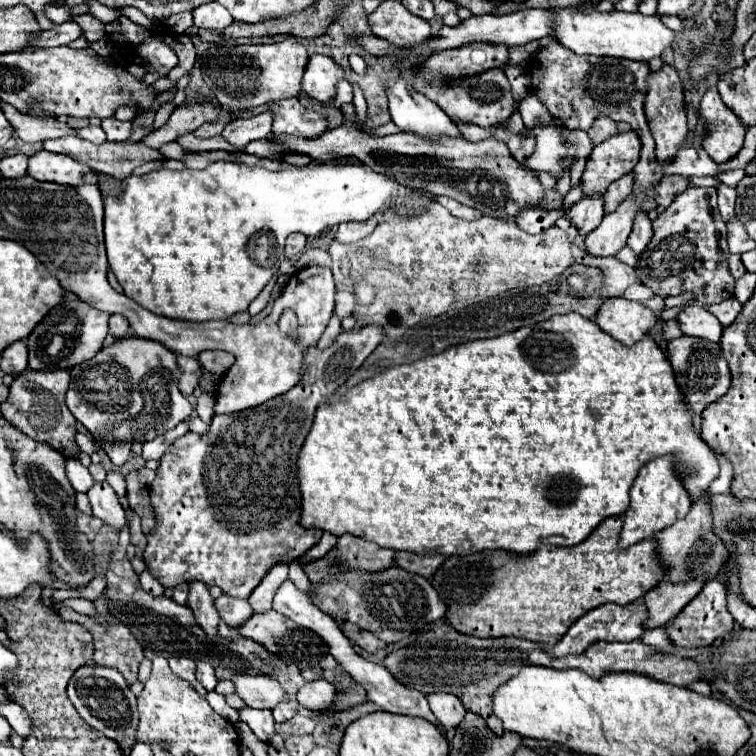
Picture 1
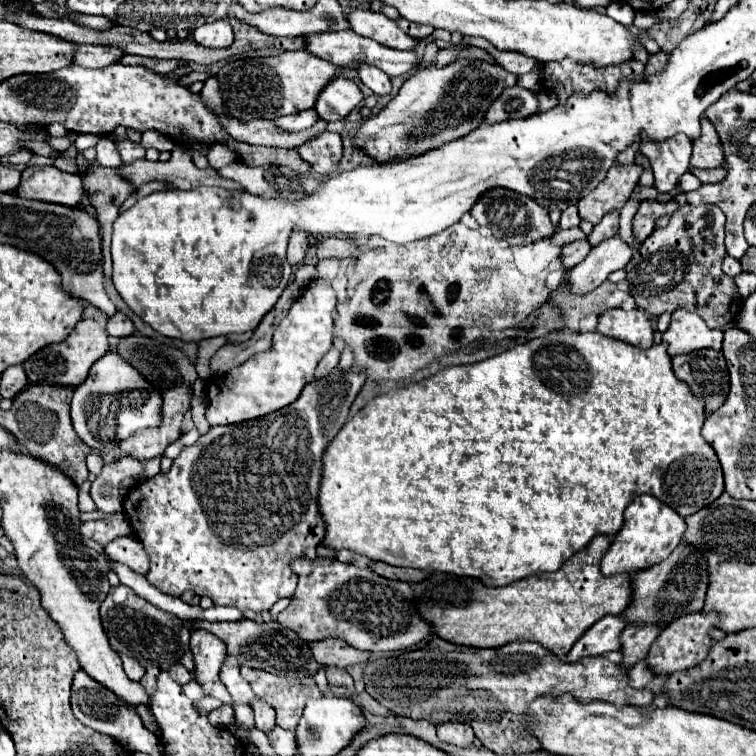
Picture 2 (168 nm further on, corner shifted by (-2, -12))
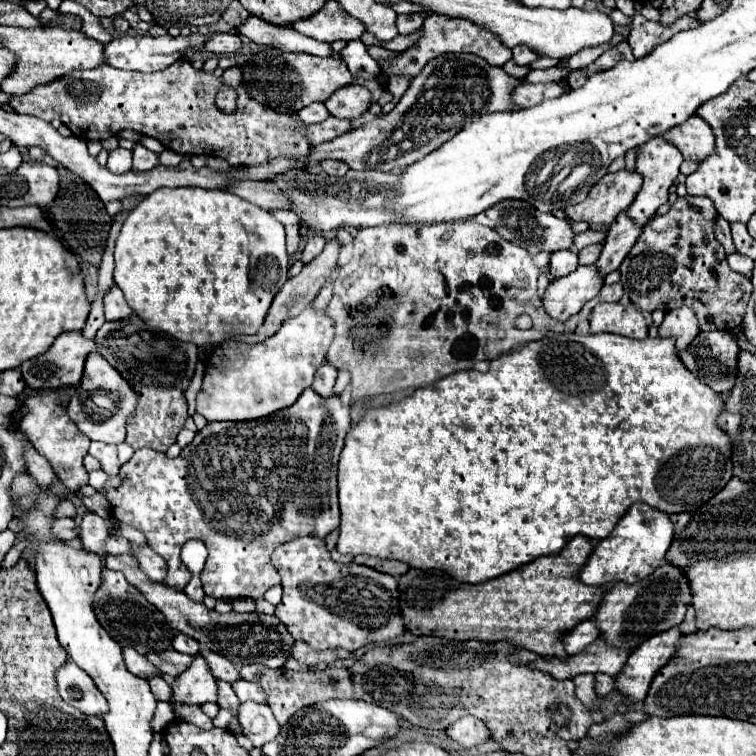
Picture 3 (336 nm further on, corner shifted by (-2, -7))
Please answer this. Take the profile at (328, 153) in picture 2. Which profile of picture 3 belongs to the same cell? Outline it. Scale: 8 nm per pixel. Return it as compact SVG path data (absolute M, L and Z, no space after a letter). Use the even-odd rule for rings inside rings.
M323 161L321 163L321 167L323 167L323 171L327 173L327 175L331 175L331 177L343 177L347 171L349 171L349 167L343 163L343 161Z

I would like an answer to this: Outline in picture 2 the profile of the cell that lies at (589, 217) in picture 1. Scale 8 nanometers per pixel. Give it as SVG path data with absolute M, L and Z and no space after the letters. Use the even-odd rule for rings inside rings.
M587 238L571 242L571 244L565 244L563 250L561 250L561 260L563 260L565 268L577 266L589 254L589 250L591 250L591 244L589 244Z

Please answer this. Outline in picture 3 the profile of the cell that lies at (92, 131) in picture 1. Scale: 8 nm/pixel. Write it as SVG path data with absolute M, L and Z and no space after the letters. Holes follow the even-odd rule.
M123 147L111 151L107 167L109 167L109 171L115 171L115 175L123 175L125 171L131 171L131 151L127 151Z

